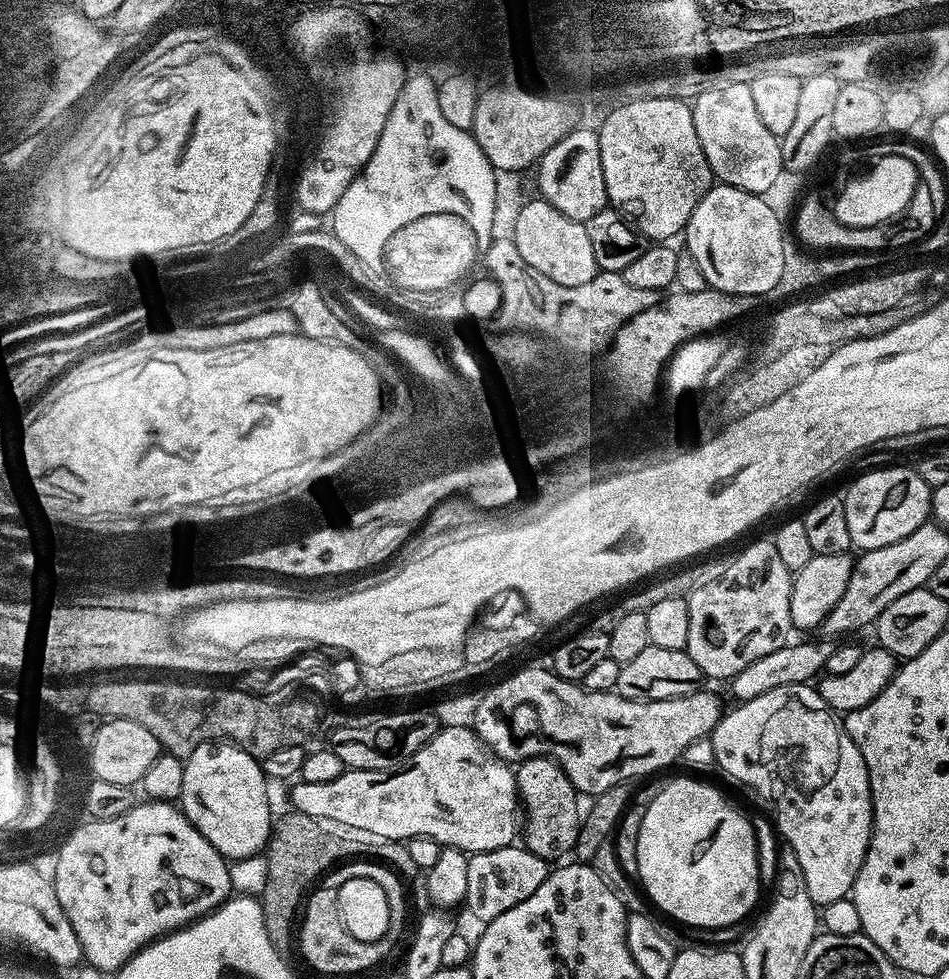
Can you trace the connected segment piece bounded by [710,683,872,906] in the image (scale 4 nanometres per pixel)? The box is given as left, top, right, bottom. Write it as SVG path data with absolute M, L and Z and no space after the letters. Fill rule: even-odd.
M811 683L795 684L794 686L778 686L766 694L762 694L753 700L745 700L737 703L736 708L732 708L721 715L720 721L716 723L716 729L711 734L714 754L716 755L716 768L724 771L732 780L737 780L744 788L749 788L756 795L756 800L768 811L770 819L776 823L776 828L780 831L780 840L790 845L794 853L798 856L798 863L802 866L804 875L804 886L808 889L810 898L817 906L823 906L830 902L838 902L845 899L851 893L854 882L858 878L858 870L866 858L868 843L872 837L872 791L868 781L868 771L866 762L854 746L854 742L844 731L837 713L829 708L828 703L821 698L819 691Z

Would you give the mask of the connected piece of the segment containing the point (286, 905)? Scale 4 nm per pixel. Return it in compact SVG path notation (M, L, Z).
M295 810L289 813L289 816L284 816L281 820L279 817L275 821L272 839L268 841L266 857L269 873L266 874L262 895L266 930L270 934L270 942L274 942L274 950L278 950L282 957L287 957L291 948L293 951L294 929L297 927L298 913L305 903L306 893L331 864L348 860L351 856L377 856L408 876L417 875L418 872L414 858L410 858L407 843L382 838L382 834L373 834L370 830L358 830L358 826L346 826L346 822L334 822L334 818L314 818Z

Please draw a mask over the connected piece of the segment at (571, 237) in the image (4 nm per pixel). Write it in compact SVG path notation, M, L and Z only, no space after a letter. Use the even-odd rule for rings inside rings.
M533 198L521 205L517 221L514 222L512 240L517 244L518 253L537 274L544 274L562 286L581 286L597 274L594 249L590 246L590 238L586 235L583 223L566 218L566 214L554 210L554 206L545 200Z

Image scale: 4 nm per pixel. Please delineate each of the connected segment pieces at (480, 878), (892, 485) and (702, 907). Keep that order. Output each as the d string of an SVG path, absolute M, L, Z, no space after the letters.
M523 846L473 852L466 866L466 909L474 919L480 920L481 925L489 924L498 918L498 914L506 914L506 910L518 906L518 902L526 902L526 898L530 898L530 894L534 894L534 890L546 882L549 871L549 861Z
M915 467L876 468L873 472L864 472L843 497L852 543L866 552L878 550L878 546L890 546L890 542L914 534L918 526L929 523L932 511L932 489Z
M688 776L665 783L658 798L645 807L642 830L638 830L638 884L652 904L656 903L680 924L689 924L692 928L728 928L738 923L760 896L758 832L748 832L752 824L744 824L744 820L712 792L712 782L700 788L700 778Z

